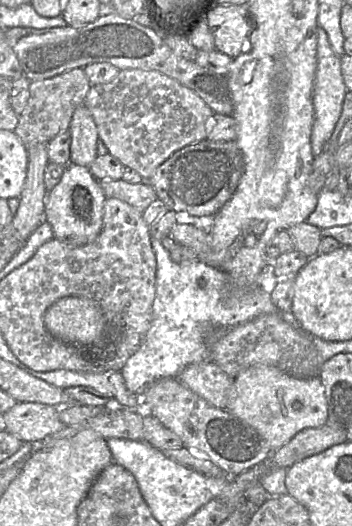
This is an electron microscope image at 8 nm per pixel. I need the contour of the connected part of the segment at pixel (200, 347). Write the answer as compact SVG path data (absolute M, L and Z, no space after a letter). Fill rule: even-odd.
M150 240L156 258L153 318L140 347L119 371L126 388L135 395L141 395L147 386L160 379L176 378L187 366L210 361L208 338L216 329L231 328L262 314L280 312L272 303L270 294L262 286L257 285L247 292L234 292L233 285L221 269L206 265L198 259L186 265L177 264L171 260L170 252L159 240Z

